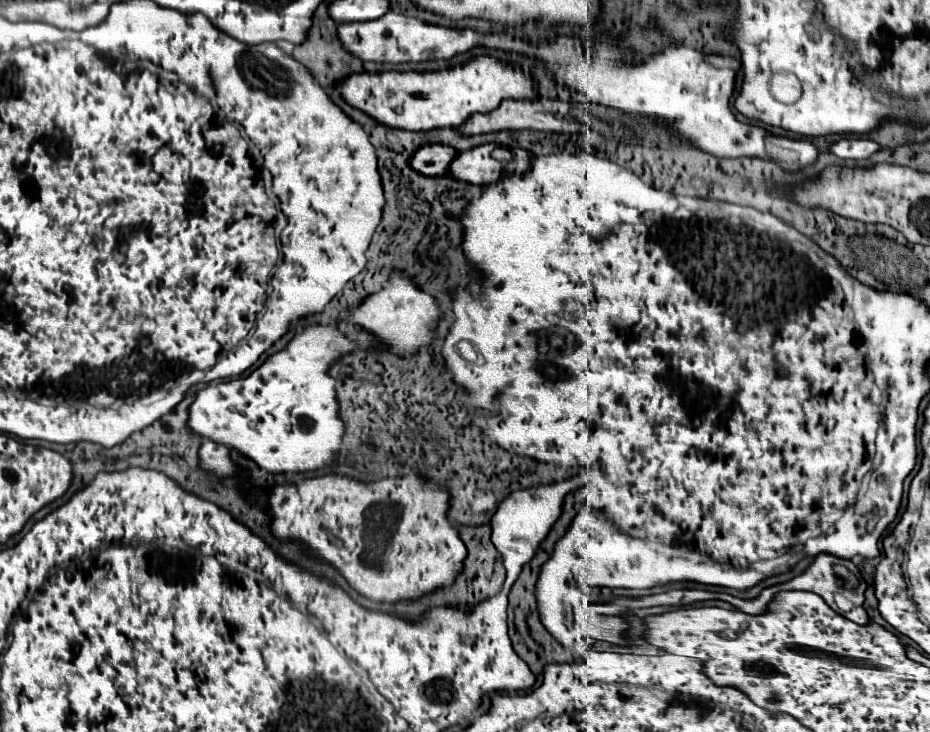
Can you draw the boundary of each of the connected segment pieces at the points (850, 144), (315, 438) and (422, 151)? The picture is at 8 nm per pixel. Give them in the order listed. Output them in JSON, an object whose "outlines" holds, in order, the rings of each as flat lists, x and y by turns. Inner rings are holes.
{"outlines":[[[852,139,852,141,838,141,832,145,832,153,840,159,868,159,872,153,880,149,878,143,870,139]],[[302,327,284,351,272,355,262,367,252,371,246,379,216,383,198,391,196,401,190,407,188,425,194,433,202,437,238,449,268,473,300,473,332,465,336,453,340,451,344,423,338,415,338,401,334,395,336,379,328,375,328,367,350,349,352,341,348,341,338,331,338,327]],[[424,145,410,157,410,167,426,177,440,177,456,157,456,151,446,145]]]}

